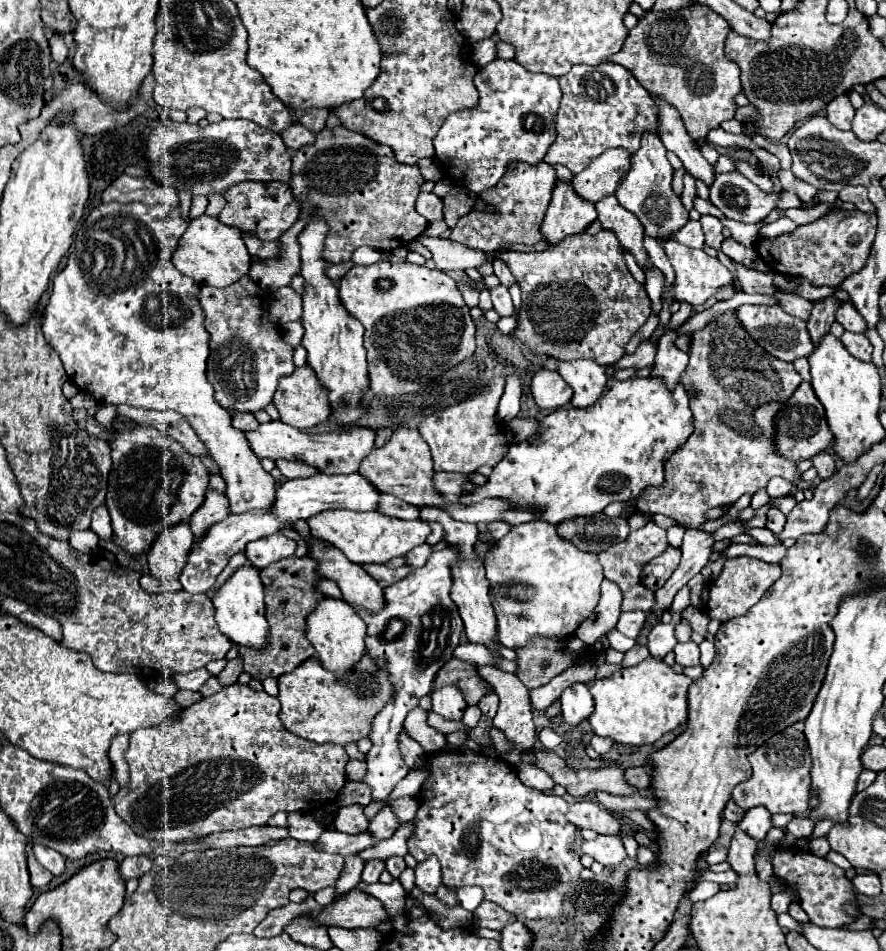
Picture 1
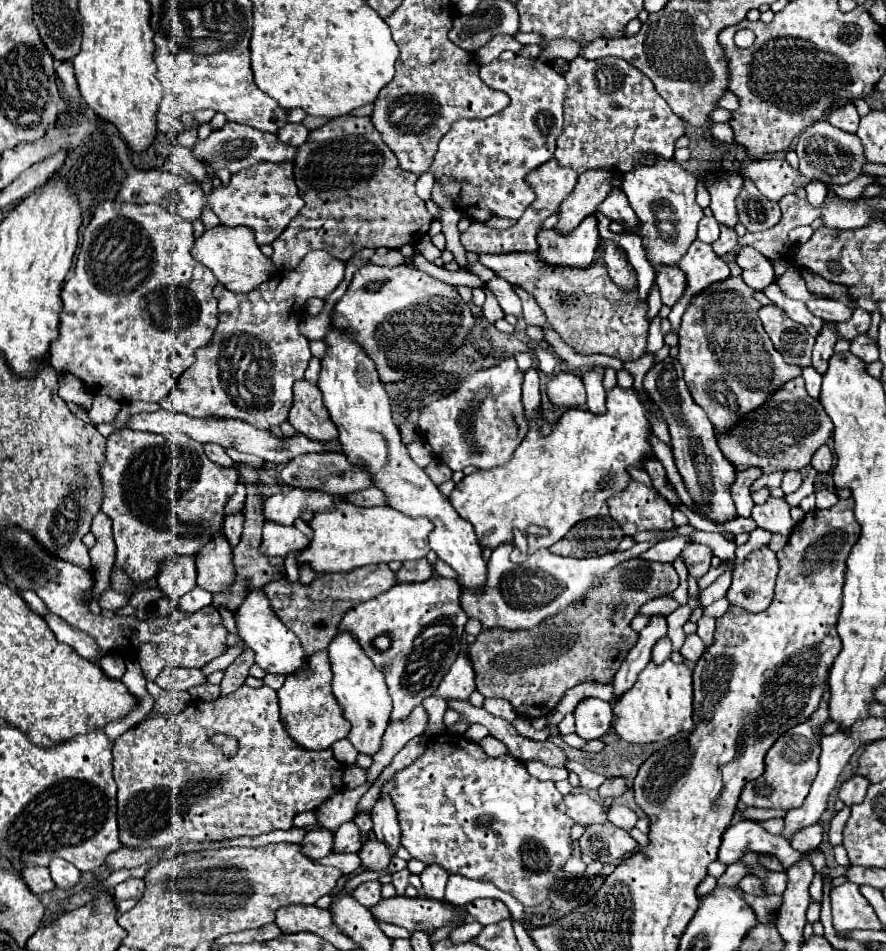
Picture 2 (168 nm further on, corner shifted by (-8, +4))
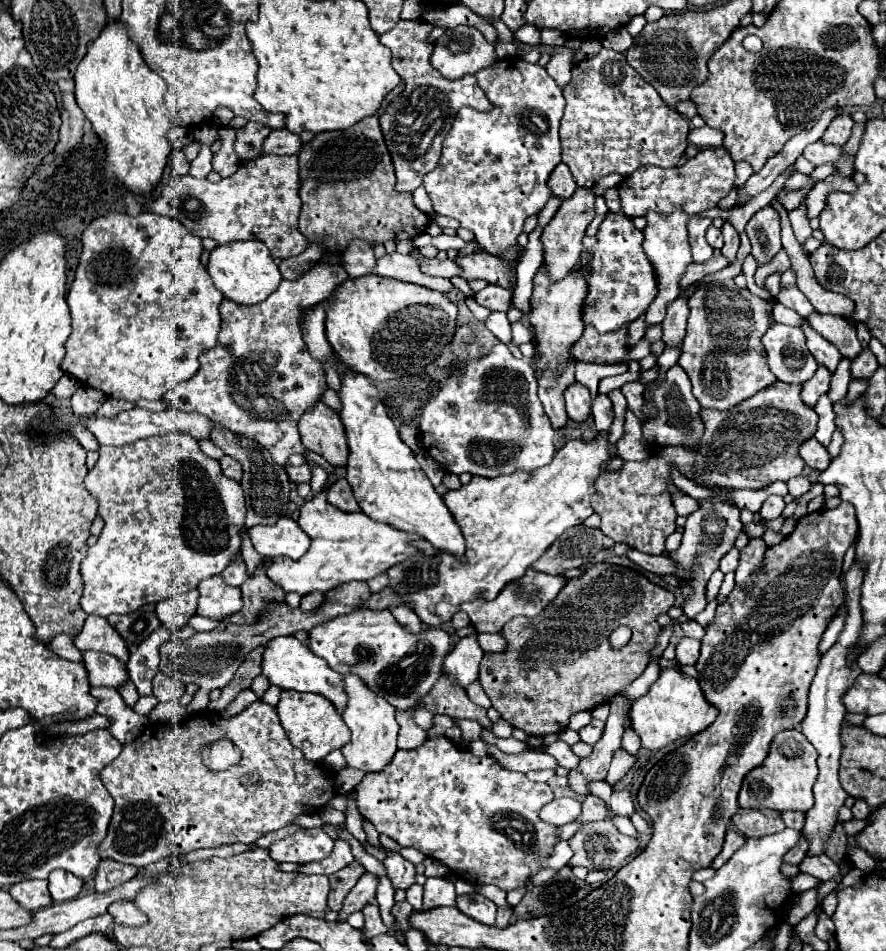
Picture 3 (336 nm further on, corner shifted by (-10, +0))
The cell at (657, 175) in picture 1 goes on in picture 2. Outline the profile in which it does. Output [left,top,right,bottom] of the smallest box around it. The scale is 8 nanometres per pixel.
[621,156,703,268]

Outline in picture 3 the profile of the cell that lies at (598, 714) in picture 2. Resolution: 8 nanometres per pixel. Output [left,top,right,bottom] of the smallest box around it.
[579,720,605,746]

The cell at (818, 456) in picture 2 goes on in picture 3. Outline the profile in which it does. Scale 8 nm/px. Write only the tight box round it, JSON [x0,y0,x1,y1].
[799,436,831,472]

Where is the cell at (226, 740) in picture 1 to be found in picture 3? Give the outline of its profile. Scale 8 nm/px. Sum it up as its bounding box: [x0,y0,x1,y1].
[99,700,337,870]

